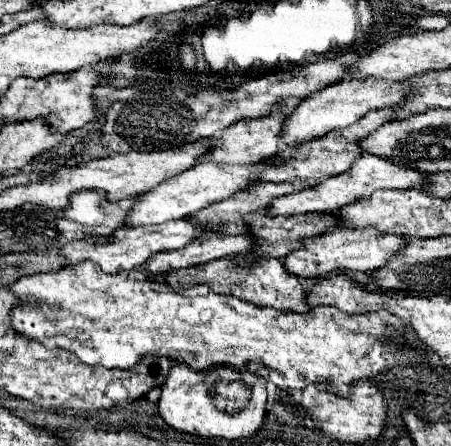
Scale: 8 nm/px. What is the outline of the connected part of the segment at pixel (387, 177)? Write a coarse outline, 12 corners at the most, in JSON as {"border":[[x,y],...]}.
{"border":[[362,155],[340,175],[272,199],[268,213],[336,211],[378,189],[424,185],[424,173]]}

